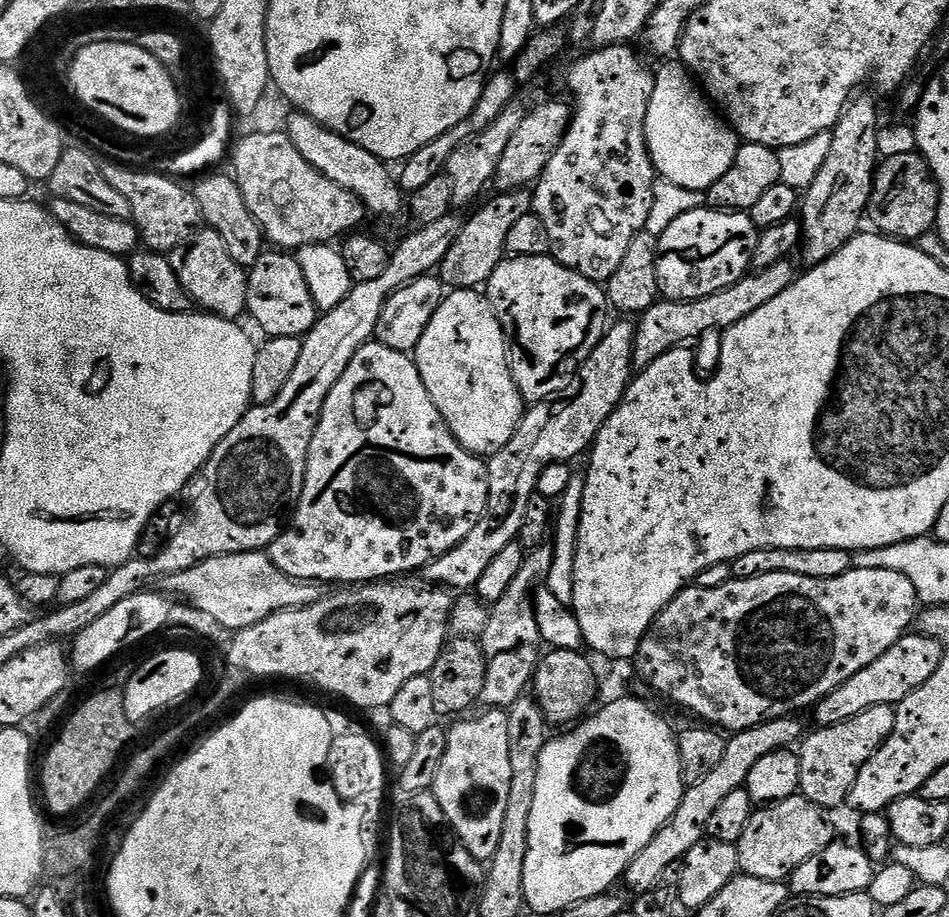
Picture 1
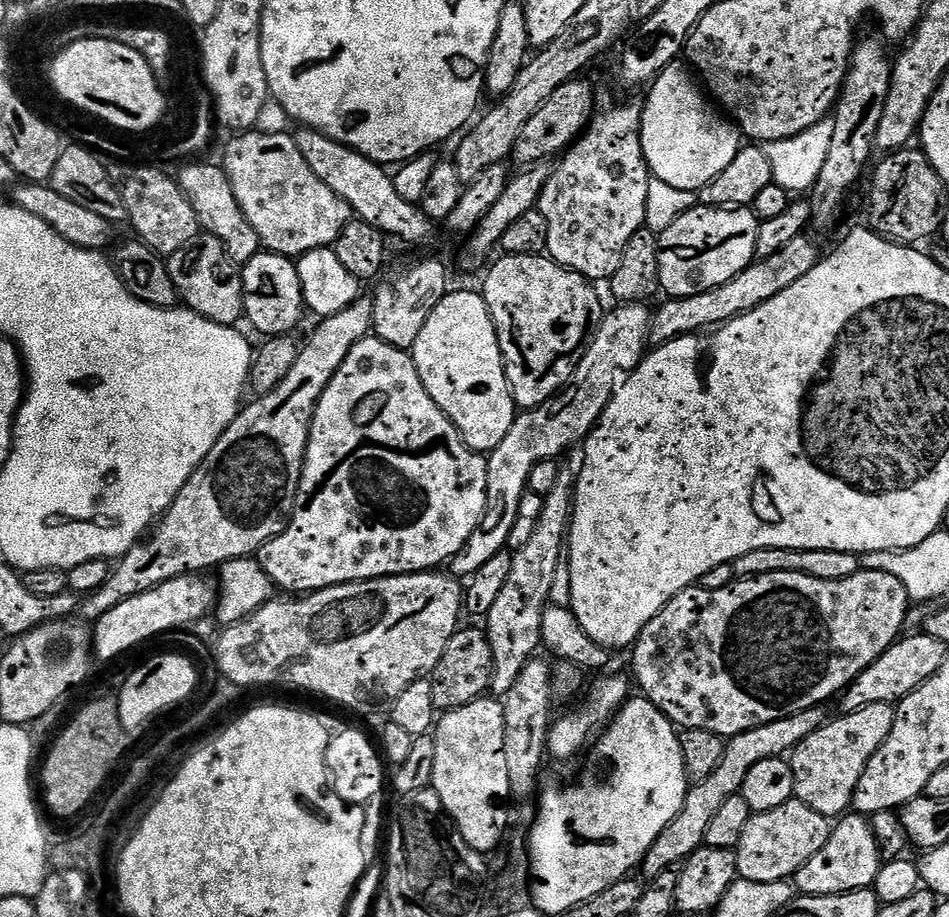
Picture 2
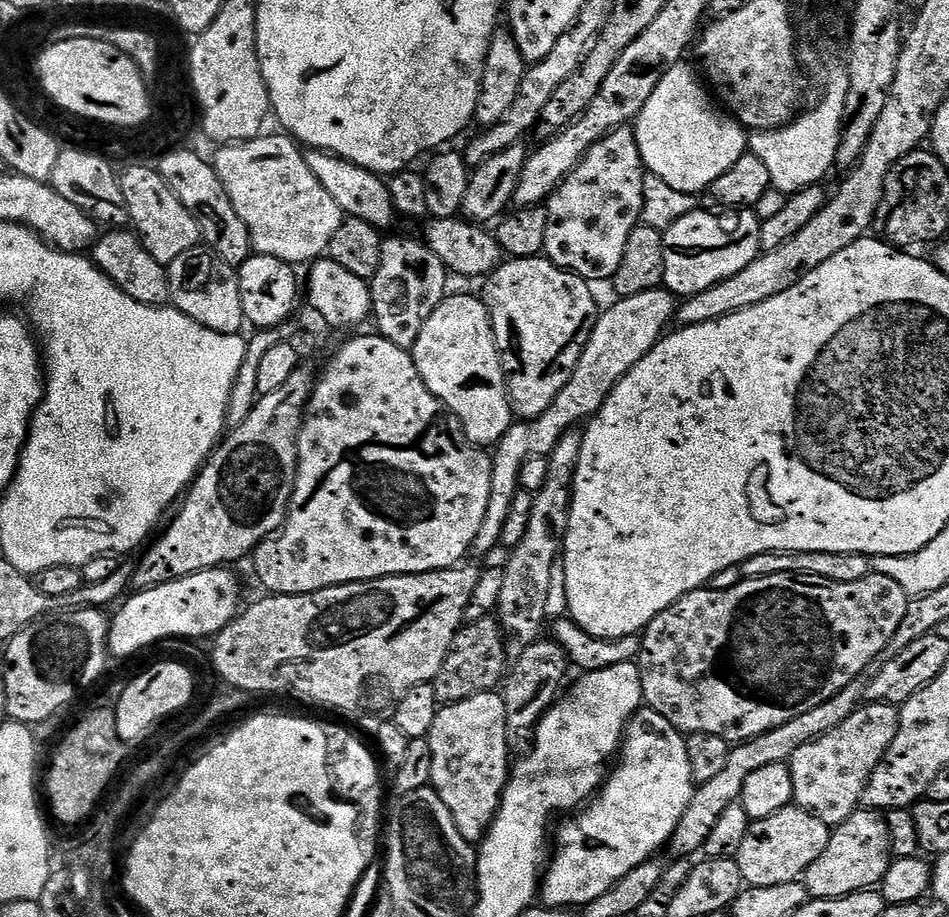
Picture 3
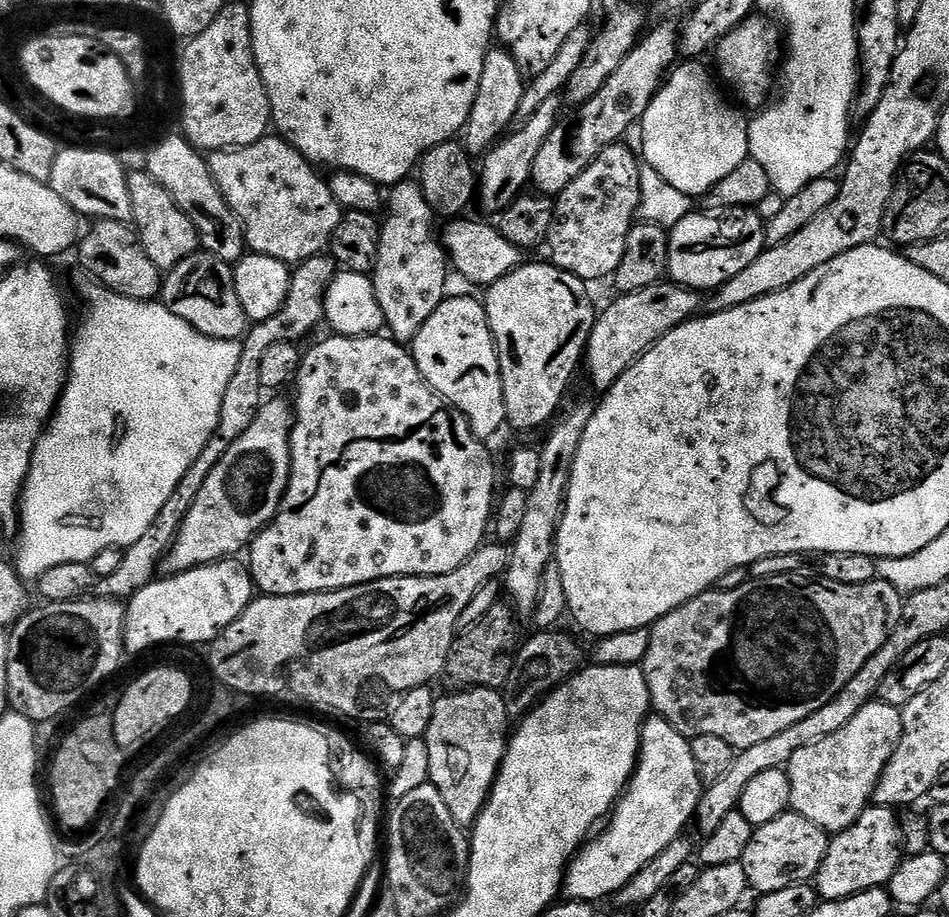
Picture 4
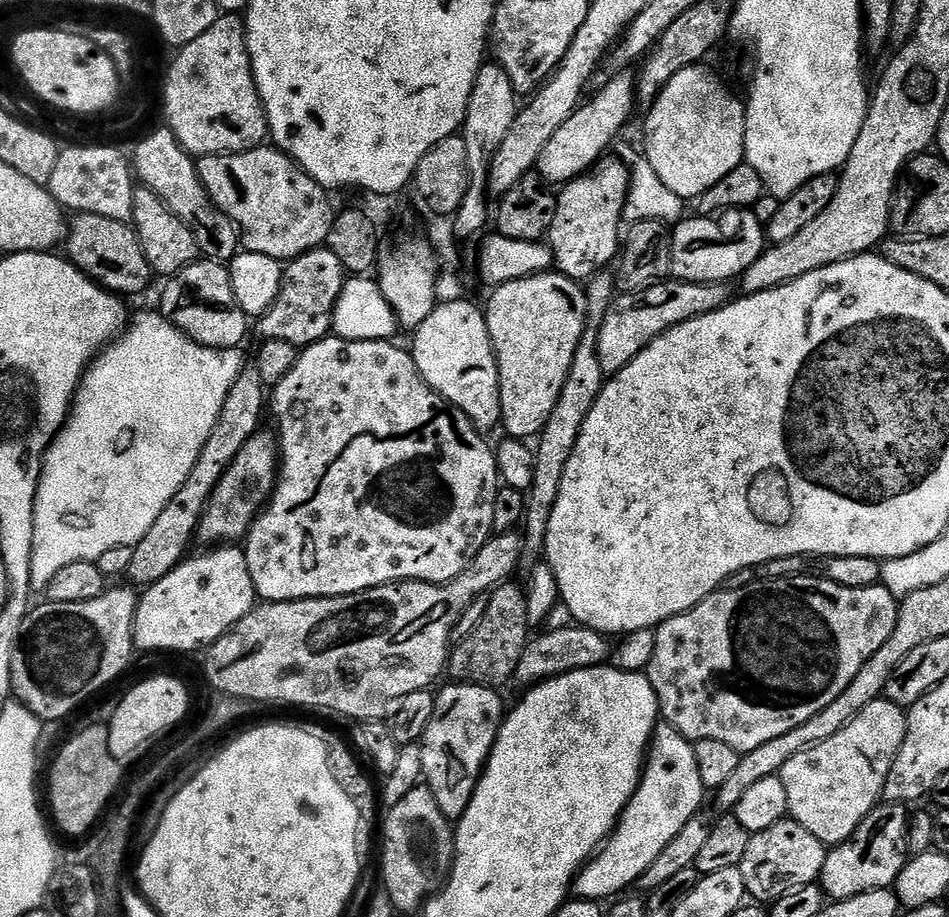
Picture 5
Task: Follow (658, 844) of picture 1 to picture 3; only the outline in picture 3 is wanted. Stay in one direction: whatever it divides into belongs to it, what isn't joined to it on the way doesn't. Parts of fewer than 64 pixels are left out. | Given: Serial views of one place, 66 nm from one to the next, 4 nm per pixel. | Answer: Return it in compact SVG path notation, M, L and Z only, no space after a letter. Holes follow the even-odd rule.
M855 680L822 706L814 706L814 710L798 714L798 718L786 722L786 726L778 726L758 738L747 740L745 744L735 745L730 754L730 762L726 762L722 774L717 774L711 782L701 784L693 791L690 806L686 806L686 814L682 814L671 840L666 845L667 851L672 851L671 855L676 858L695 857L695 852L699 853L703 849L706 838L710 838L710 830L714 830L726 806L739 801L742 786L746 786L746 778L750 778L754 770L760 769L761 766L785 763L791 760L798 746L806 746L806 742L816 740L822 734L834 730L834 726L842 726L842 722L846 722L846 718L850 718L850 714L854 714L856 709L865 703L867 694L868 680Z

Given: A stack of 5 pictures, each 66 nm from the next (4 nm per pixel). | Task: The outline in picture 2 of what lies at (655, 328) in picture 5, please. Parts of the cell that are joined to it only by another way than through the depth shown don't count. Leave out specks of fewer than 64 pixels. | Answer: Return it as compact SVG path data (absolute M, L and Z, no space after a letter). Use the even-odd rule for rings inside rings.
M647 303L620 304L613 312L611 309L601 322L600 329L592 339L592 345L586 350L582 362L578 362L576 373L572 375L568 387L551 400L539 404L537 408L521 411L517 415L514 426L510 428L510 434L502 438L502 446L498 446L488 456L488 512L482 518L478 530L470 534L470 542L466 542L466 546L462 546L460 553L450 562L451 575L457 578L471 578L478 570L482 570L482 566L486 566L486 562L490 562L490 558L494 558L494 554L508 548L510 530L514 530L514 522L518 522L518 510L522 506L524 493L529 491L528 479L534 466L538 466L538 462L543 460L556 460L567 448L574 447L576 443L577 447L587 440L596 423L600 421L606 406L611 402L613 394L616 393L622 374L634 371L644 359L650 344L654 317L653 309L648 307Z

